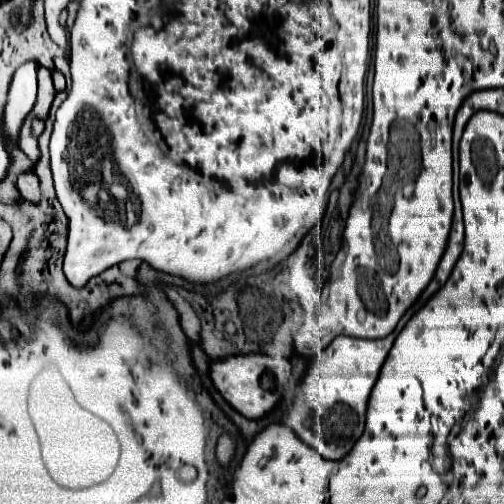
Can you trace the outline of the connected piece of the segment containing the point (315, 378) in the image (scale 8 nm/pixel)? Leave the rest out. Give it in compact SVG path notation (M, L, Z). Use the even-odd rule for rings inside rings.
M401 325L385 339L355 339L339 335L321 355L315 357L313 367L309 367L301 383L301 393L285 415L283 423L289 425L295 435L313 447L323 459L341 461L363 435L371 389L399 331Z

